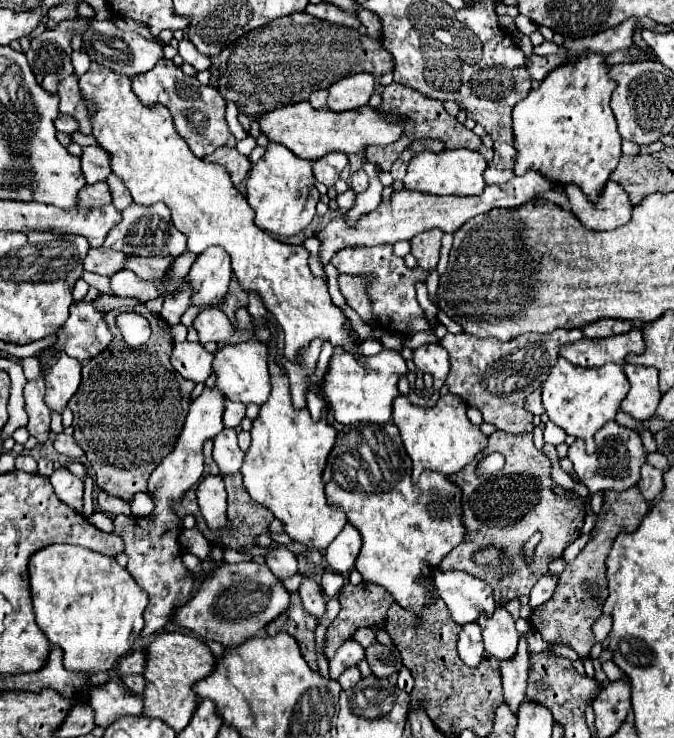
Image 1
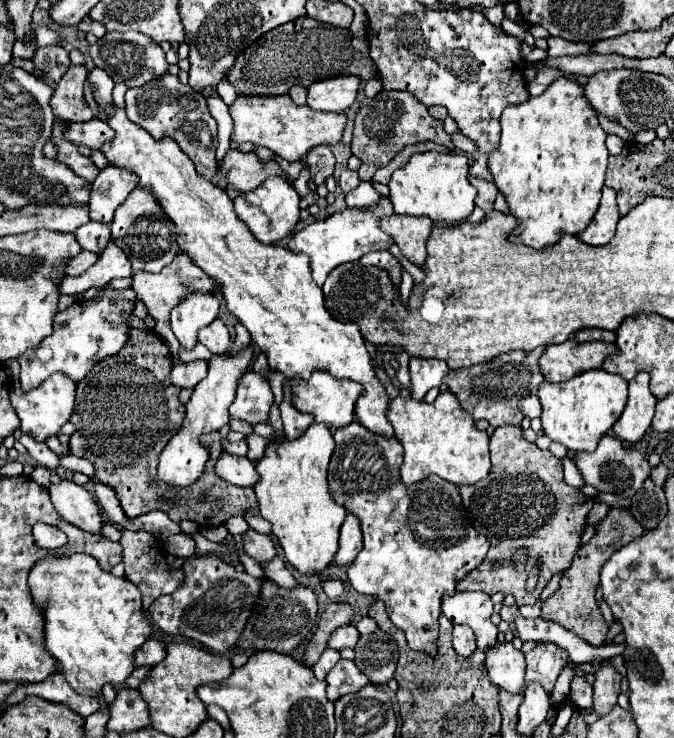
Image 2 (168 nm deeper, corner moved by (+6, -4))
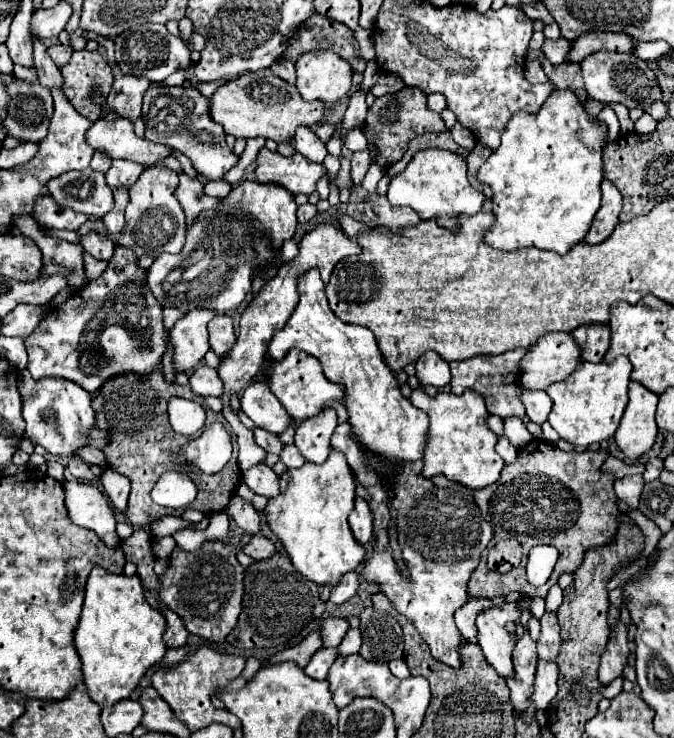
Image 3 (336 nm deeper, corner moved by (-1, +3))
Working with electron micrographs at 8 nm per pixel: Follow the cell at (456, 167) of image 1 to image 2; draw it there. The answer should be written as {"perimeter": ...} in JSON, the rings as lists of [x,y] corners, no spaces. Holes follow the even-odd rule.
{"perimeter":[[[423,152],[413,154],[411,160],[393,172],[391,182],[391,202],[397,214],[409,216],[427,216],[433,222],[453,222],[467,218],[475,208],[477,190],[469,184],[469,158],[461,152]]]}

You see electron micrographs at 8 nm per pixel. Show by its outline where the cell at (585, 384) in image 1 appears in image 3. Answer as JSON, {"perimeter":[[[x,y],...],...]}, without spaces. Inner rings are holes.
{"perimeter":[[[618,357],[612,365],[608,363],[580,363],[580,369],[574,369],[574,373],[570,373],[564,381],[560,383],[552,383],[546,393],[552,397],[554,407],[548,415],[548,423],[556,429],[556,433],[572,443],[572,445],[590,445],[590,443],[600,443],[606,441],[614,435],[614,431],[618,429],[620,417],[628,405],[628,383],[630,383],[630,373],[632,373],[632,363],[626,357]]]}

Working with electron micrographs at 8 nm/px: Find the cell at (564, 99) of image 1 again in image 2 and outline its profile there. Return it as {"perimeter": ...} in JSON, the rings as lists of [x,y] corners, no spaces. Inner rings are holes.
{"perimeter":[[[555,80],[541,96],[531,96],[527,102],[511,104],[503,110],[501,142],[499,150],[489,156],[489,170],[495,178],[495,186],[505,194],[511,214],[519,220],[517,230],[509,236],[511,242],[545,248],[555,244],[563,234],[577,236],[587,228],[601,200],[603,176],[609,158],[605,138],[607,132],[601,128],[597,112],[585,100],[583,86],[575,80]]]}

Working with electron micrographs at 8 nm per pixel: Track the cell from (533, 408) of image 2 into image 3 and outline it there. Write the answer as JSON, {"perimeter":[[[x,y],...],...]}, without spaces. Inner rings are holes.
{"perimeter":[[[524,391],[520,395],[520,401],[526,407],[526,417],[538,425],[542,425],[546,421],[546,417],[552,409],[552,399],[548,397],[546,391]]]}

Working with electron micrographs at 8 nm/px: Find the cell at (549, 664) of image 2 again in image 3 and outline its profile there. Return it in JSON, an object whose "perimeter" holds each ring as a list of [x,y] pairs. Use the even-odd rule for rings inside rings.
{"perimeter":[[[546,611],[540,623],[542,623],[542,633],[538,639],[538,657],[544,661],[554,661],[560,653],[560,625],[556,613]]]}

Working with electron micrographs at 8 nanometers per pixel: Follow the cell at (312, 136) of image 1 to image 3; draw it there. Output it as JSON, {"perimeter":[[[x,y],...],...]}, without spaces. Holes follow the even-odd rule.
{"perimeter":[[[264,71],[244,73],[226,81],[214,91],[214,95],[208,99],[208,105],[212,121],[222,125],[226,135],[232,135],[236,139],[264,137],[276,143],[290,143],[296,127],[314,127],[324,119],[324,103],[304,101],[290,83]]]}

